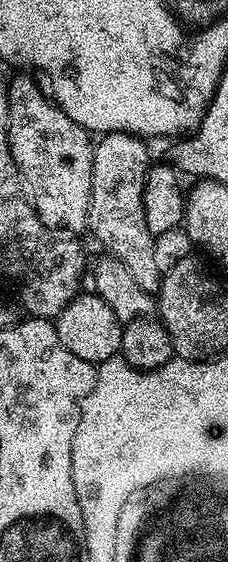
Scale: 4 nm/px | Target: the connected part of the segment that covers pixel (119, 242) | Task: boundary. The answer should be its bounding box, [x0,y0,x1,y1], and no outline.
[87,133,162,294]

